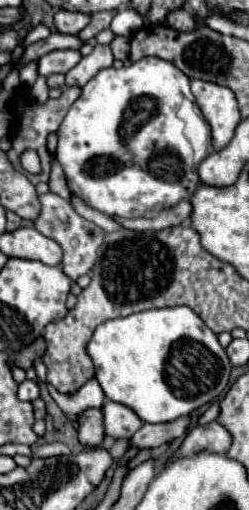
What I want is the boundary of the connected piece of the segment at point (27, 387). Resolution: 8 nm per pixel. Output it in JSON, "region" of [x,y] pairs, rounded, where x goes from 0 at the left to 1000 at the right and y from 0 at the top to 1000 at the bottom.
{"region":[[[100,745],[92,753],[76,753],[76,765],[68,765],[68,780],[76,784],[100,784],[100,788],[133,788],[157,780],[157,757],[124,745]]]}

